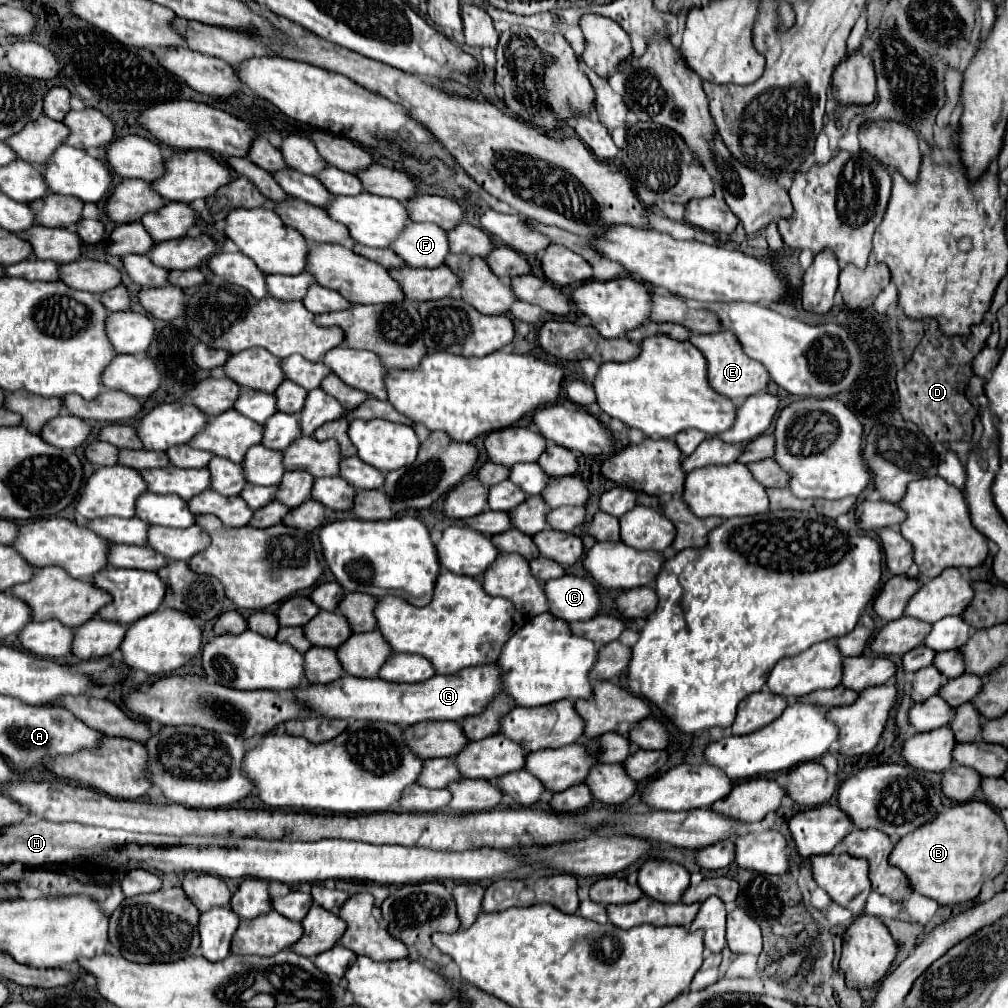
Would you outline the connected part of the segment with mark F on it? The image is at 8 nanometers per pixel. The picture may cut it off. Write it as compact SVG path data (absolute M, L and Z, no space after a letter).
M408 223L390 249L406 261L408 267L438 267L448 255L446 231L438 225Z

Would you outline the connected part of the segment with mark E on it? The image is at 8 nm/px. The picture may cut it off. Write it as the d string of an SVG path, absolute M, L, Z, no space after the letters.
M718 331L718 333L712 333L712 335L692 333L688 337L688 341L694 347L698 347L700 353L706 357L706 361L708 361L708 383L720 395L724 395L732 401L744 401L746 397L760 393L768 385L768 371L764 369L764 365L752 361L740 349L740 343L736 341L736 337L730 331Z

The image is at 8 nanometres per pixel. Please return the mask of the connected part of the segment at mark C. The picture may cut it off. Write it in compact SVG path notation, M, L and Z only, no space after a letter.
M564 575L544 583L548 611L564 621L586 621L600 609L600 597L592 579Z

